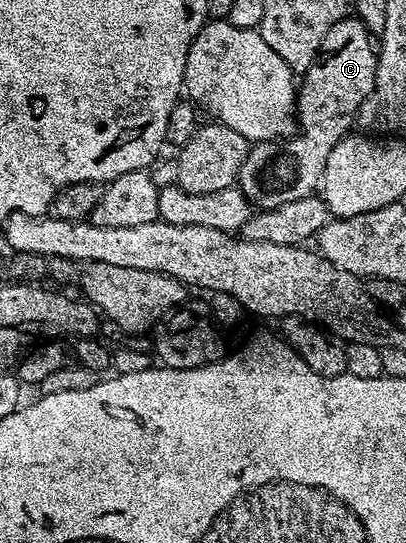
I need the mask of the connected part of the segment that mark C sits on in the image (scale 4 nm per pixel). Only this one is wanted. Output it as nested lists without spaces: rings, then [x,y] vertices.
[[[348,17],[337,21],[337,25],[333,25],[333,29],[329,29],[329,33],[325,33],[325,41],[321,41],[321,49],[319,56],[313,61],[313,65],[309,65],[307,71],[302,72],[301,78],[297,83],[297,131],[298,133],[290,136],[283,141],[268,141],[266,143],[256,143],[248,150],[245,157],[245,165],[241,165],[237,186],[244,195],[250,197],[254,204],[261,209],[276,207],[277,205],[285,205],[285,201],[297,201],[297,197],[305,197],[306,195],[316,194],[317,188],[322,184],[323,174],[325,173],[326,161],[329,153],[332,153],[333,147],[339,141],[345,138],[349,132],[356,126],[356,115],[362,107],[362,103],[369,97],[374,89],[375,74],[378,71],[379,56],[377,54],[377,43],[370,31],[367,30],[365,24],[357,17]]]

